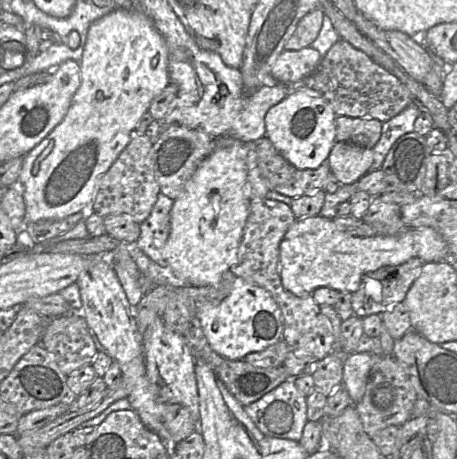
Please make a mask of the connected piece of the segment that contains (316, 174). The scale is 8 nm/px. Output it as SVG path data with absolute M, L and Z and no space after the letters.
M266 135L253 141L258 167L270 190L292 199L325 190L331 173L328 160L315 169L298 169L278 152Z

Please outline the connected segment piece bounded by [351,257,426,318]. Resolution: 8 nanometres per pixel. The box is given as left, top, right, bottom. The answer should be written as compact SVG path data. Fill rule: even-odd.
M415 257L400 265L383 266L365 274L359 289L351 294L354 314L361 318L383 314L403 302L425 263Z

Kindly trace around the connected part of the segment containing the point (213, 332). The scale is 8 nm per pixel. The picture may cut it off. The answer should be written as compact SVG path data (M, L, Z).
M237 277L234 280L230 293L219 303L197 303L195 317L199 320L200 326L212 350L229 360L243 360L246 355L264 351L282 339L283 317L277 302L267 290L247 282L241 277Z

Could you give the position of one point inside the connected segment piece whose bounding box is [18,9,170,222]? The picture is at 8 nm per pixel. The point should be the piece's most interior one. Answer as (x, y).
(124, 66)

